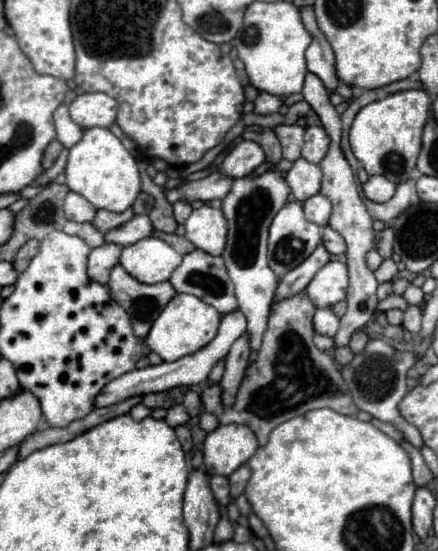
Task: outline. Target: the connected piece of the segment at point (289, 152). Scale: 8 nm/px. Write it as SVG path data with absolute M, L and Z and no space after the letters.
M277 126L275 128L279 140L281 140L281 146L283 146L283 158L287 160L297 160L301 154L301 146L303 146L303 134L305 134L305 128L303 126Z

